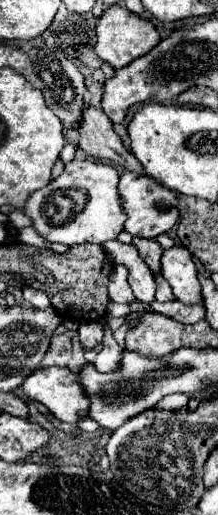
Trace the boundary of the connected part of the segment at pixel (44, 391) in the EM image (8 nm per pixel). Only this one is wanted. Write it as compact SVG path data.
M43 367L33 371L21 385L25 397L43 403L57 419L77 423L87 415L89 399L77 383L77 373L67 367Z

